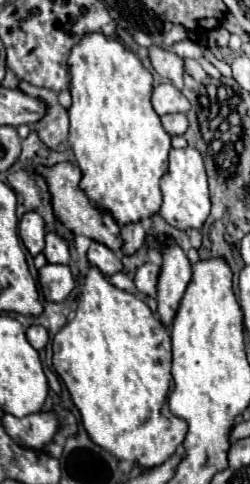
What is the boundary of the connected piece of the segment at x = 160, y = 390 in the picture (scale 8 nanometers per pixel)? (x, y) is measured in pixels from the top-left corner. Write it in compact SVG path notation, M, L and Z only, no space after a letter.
M90 266L84 284L80 286L80 300L74 318L52 340L52 366L64 380L76 408L82 414L82 424L90 438L120 460L134 460L144 468L154 468L166 462L184 442L188 424L168 410L170 392L170 332L152 314L146 302L134 294L116 288L108 276L96 266Z

